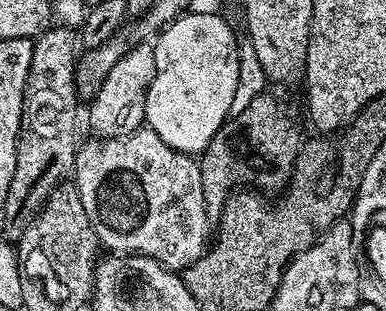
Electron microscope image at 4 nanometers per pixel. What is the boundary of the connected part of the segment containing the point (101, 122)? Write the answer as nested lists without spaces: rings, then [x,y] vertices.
[[[151,45],[135,46],[128,55],[122,56],[105,82],[98,89],[97,94],[90,101],[88,122],[97,139],[121,138],[127,134],[141,129],[145,125],[144,113],[146,112],[146,92],[154,80],[154,49]]]

